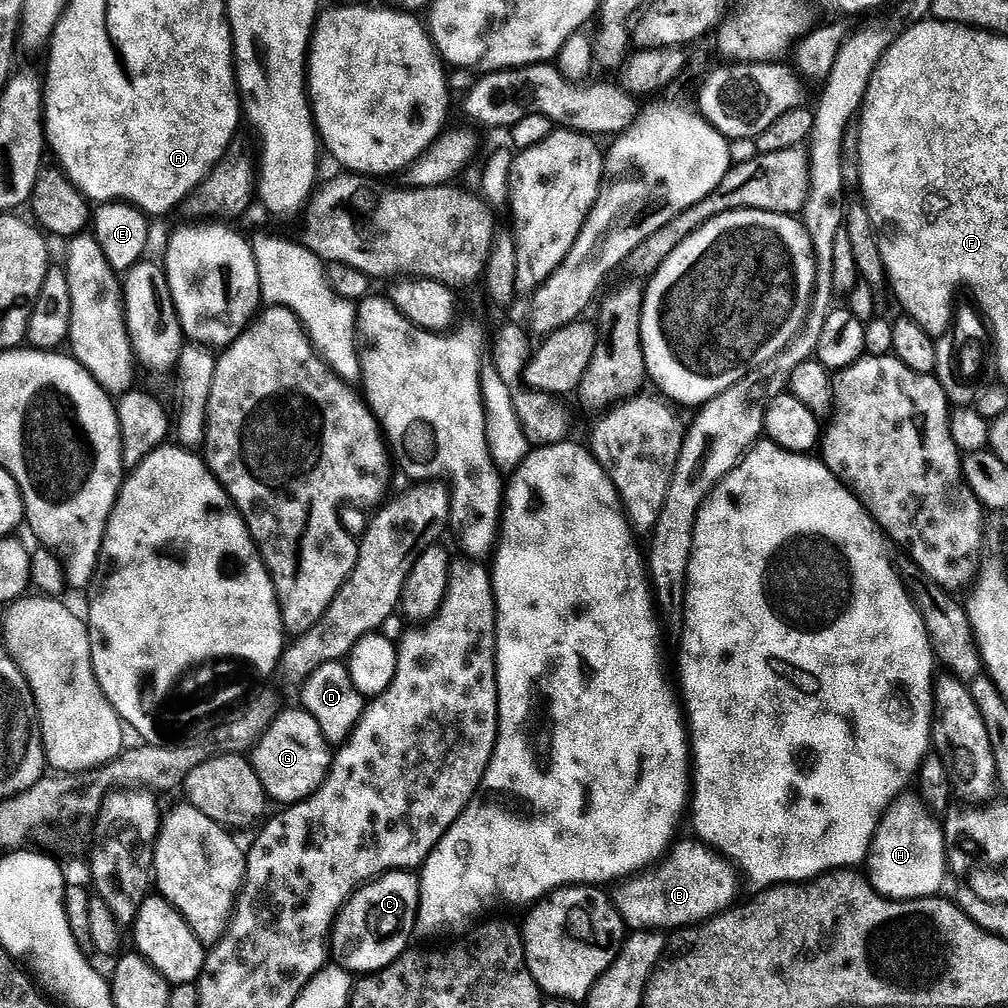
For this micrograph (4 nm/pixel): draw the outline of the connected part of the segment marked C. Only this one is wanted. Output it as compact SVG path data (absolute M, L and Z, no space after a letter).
M408 870L385 872L348 899L334 925L334 956L349 973L375 974L409 951L420 905L420 878Z

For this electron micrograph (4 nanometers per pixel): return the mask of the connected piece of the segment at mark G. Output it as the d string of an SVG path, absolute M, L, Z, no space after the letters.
M303 707L288 708L279 713L273 723L262 734L254 748L250 759L252 768L258 774L262 786L269 797L280 806L296 804L322 786L328 777L328 769L332 767L334 752L327 738L318 730L318 722Z

